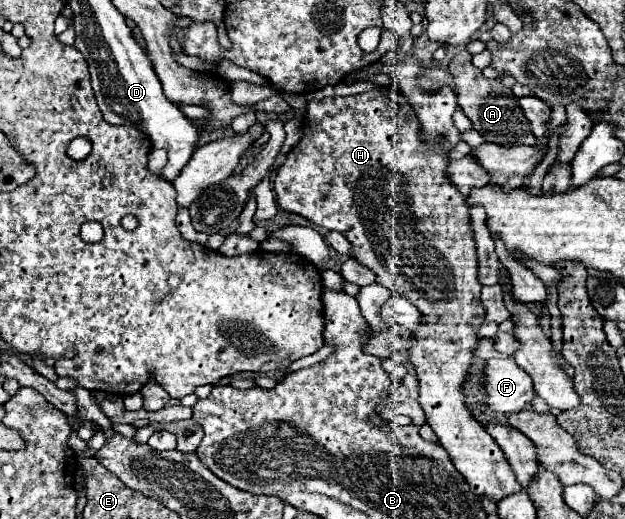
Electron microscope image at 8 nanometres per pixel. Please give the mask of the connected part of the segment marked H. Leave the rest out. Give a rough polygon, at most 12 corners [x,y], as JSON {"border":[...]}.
{"border":[[387,87],[311,101],[279,207],[421,311],[417,401],[477,497],[523,491],[461,383],[485,319],[449,151]]}

